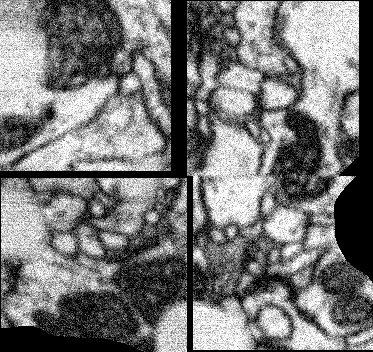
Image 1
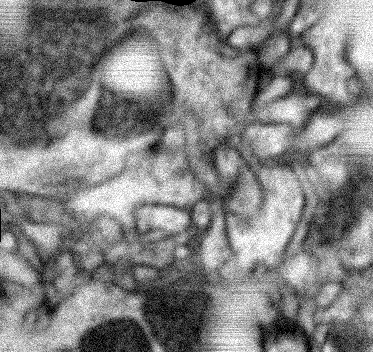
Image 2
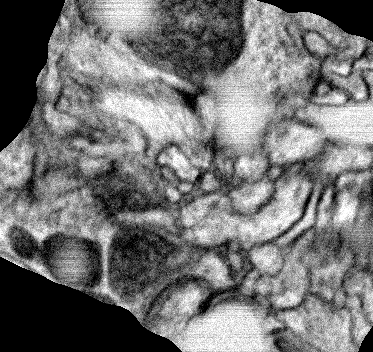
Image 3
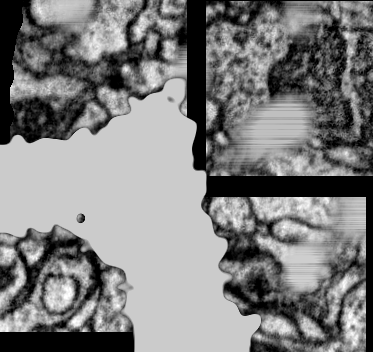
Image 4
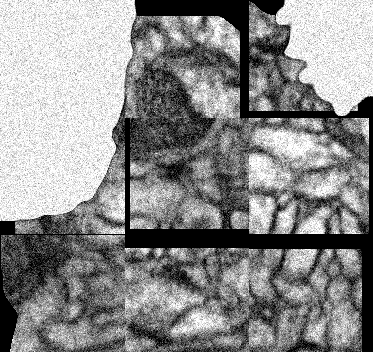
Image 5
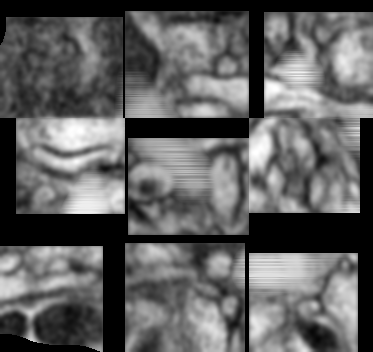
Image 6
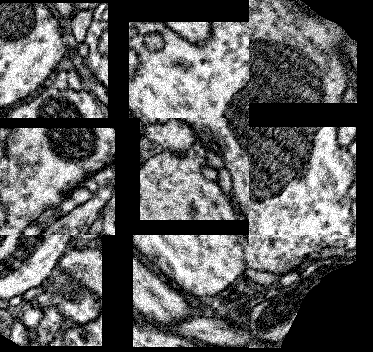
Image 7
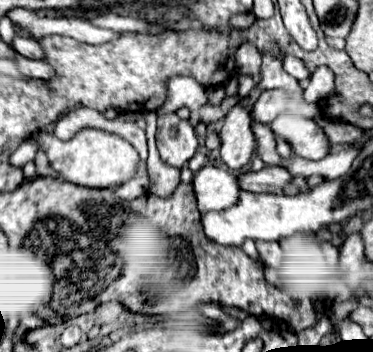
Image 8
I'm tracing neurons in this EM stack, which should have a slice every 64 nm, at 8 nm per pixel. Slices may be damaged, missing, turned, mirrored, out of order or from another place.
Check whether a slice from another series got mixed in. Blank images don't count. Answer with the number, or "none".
7

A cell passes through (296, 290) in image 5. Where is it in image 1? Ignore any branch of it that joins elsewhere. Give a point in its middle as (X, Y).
(285, 225)

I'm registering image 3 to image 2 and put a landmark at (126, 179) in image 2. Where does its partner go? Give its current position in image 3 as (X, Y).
(159, 107)

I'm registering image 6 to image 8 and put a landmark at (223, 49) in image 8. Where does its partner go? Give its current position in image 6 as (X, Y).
(191, 259)

